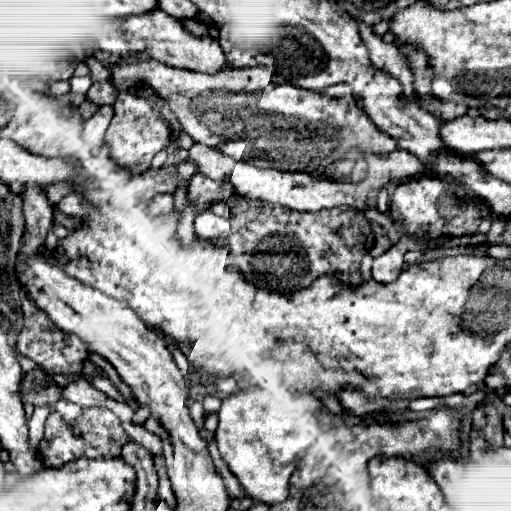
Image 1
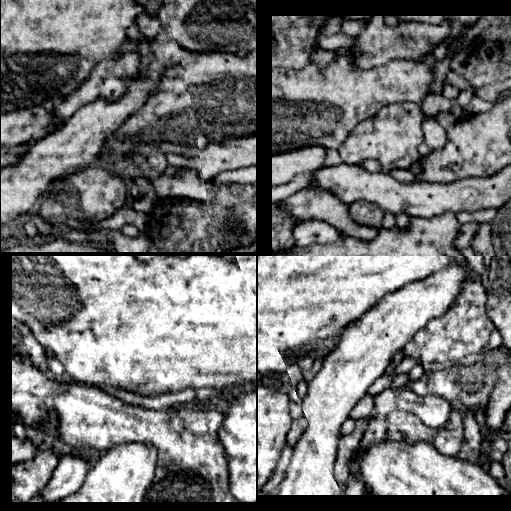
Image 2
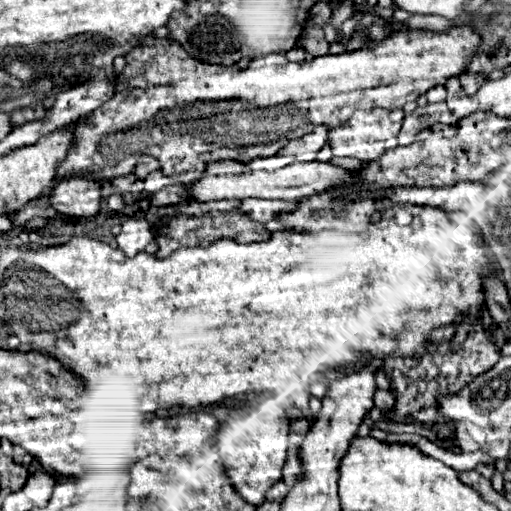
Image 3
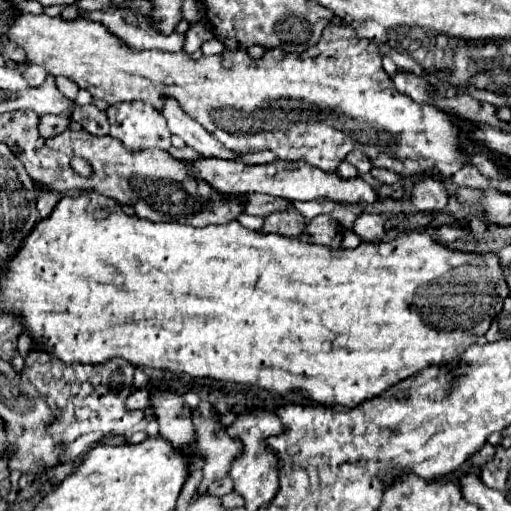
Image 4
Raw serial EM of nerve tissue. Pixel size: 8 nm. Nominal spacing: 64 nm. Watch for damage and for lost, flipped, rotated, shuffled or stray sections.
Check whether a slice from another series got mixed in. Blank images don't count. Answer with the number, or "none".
none

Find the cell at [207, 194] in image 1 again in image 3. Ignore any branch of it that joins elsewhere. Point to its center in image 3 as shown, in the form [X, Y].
[261, 211]

